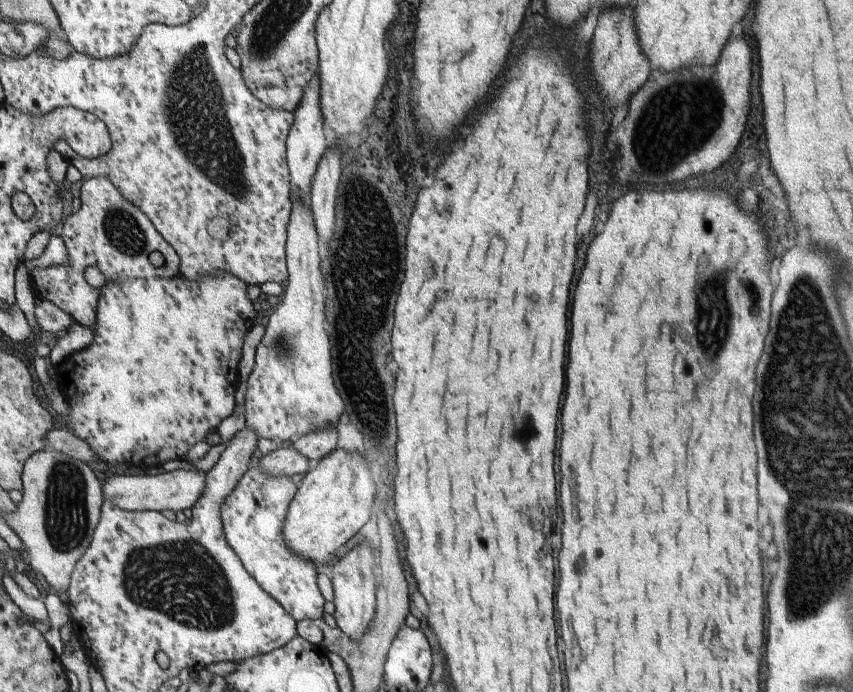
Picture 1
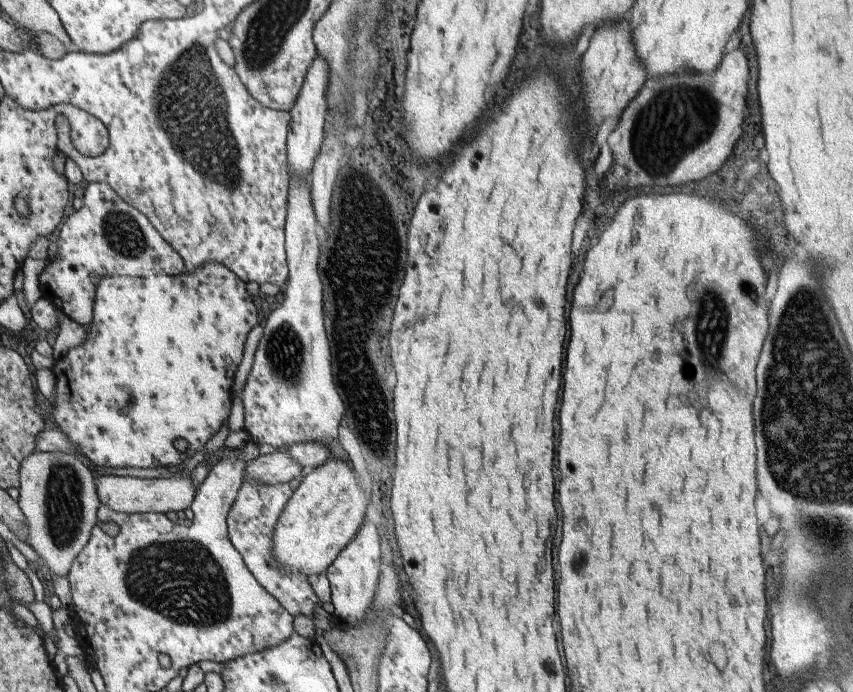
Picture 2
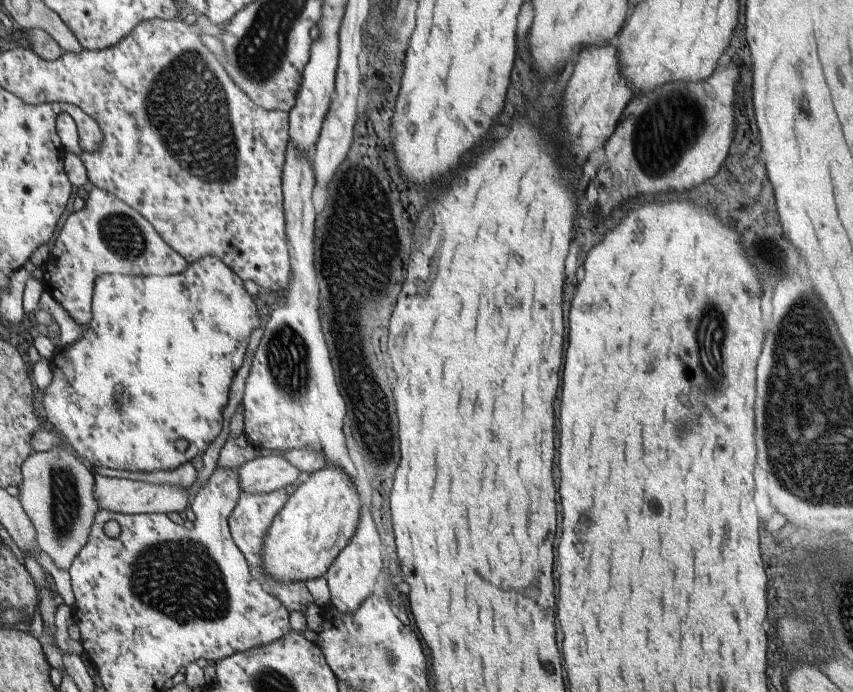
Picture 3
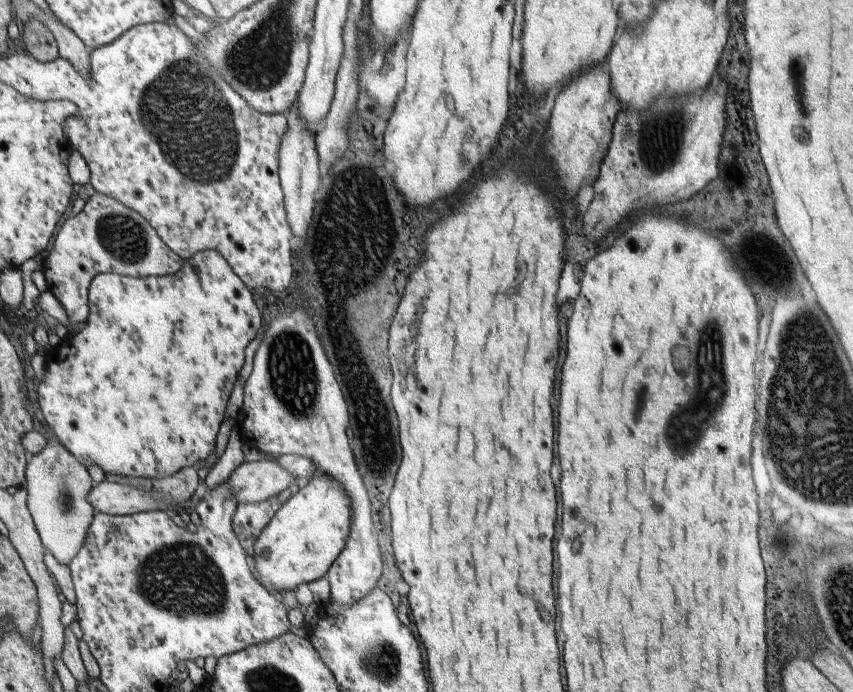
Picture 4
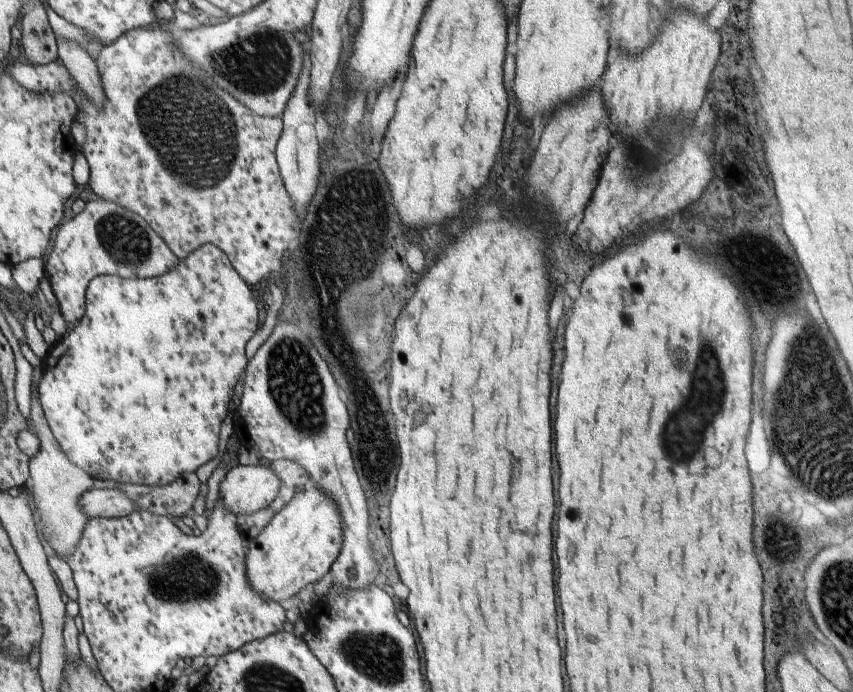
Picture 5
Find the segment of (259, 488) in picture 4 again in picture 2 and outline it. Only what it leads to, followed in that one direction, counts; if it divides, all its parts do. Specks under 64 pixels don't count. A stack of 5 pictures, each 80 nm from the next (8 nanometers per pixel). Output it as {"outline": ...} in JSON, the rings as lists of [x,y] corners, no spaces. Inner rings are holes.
{"outline":[[[265,450],[258,459],[247,463],[245,479],[254,484],[289,484],[301,477],[303,469],[288,452]]]}

